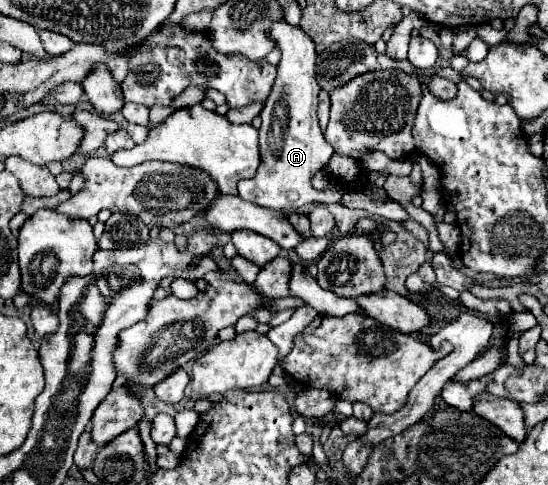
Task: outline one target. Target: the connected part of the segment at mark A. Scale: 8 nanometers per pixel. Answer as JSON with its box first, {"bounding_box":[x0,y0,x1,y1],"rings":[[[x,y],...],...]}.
{"bounding_box":[238,18,342,210],"rings":[[[284,18],[272,22],[272,40],[282,52],[278,64],[278,76],[274,80],[272,92],[260,112],[260,154],[262,164],[252,180],[238,182],[238,196],[252,204],[272,208],[272,210],[298,210],[306,204],[333,204],[340,202],[342,194],[327,188],[314,190],[312,178],[322,170],[334,150],[324,142],[322,130],[318,126],[316,108],[320,86],[316,82],[316,48],[312,38],[300,28],[288,24]]]}

